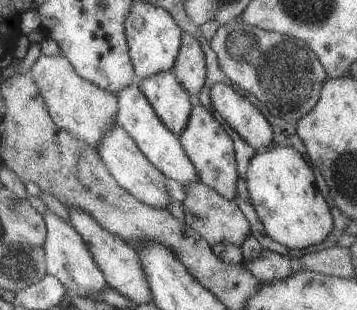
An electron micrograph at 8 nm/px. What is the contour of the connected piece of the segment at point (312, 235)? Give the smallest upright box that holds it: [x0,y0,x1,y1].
[245,144,333,249]

